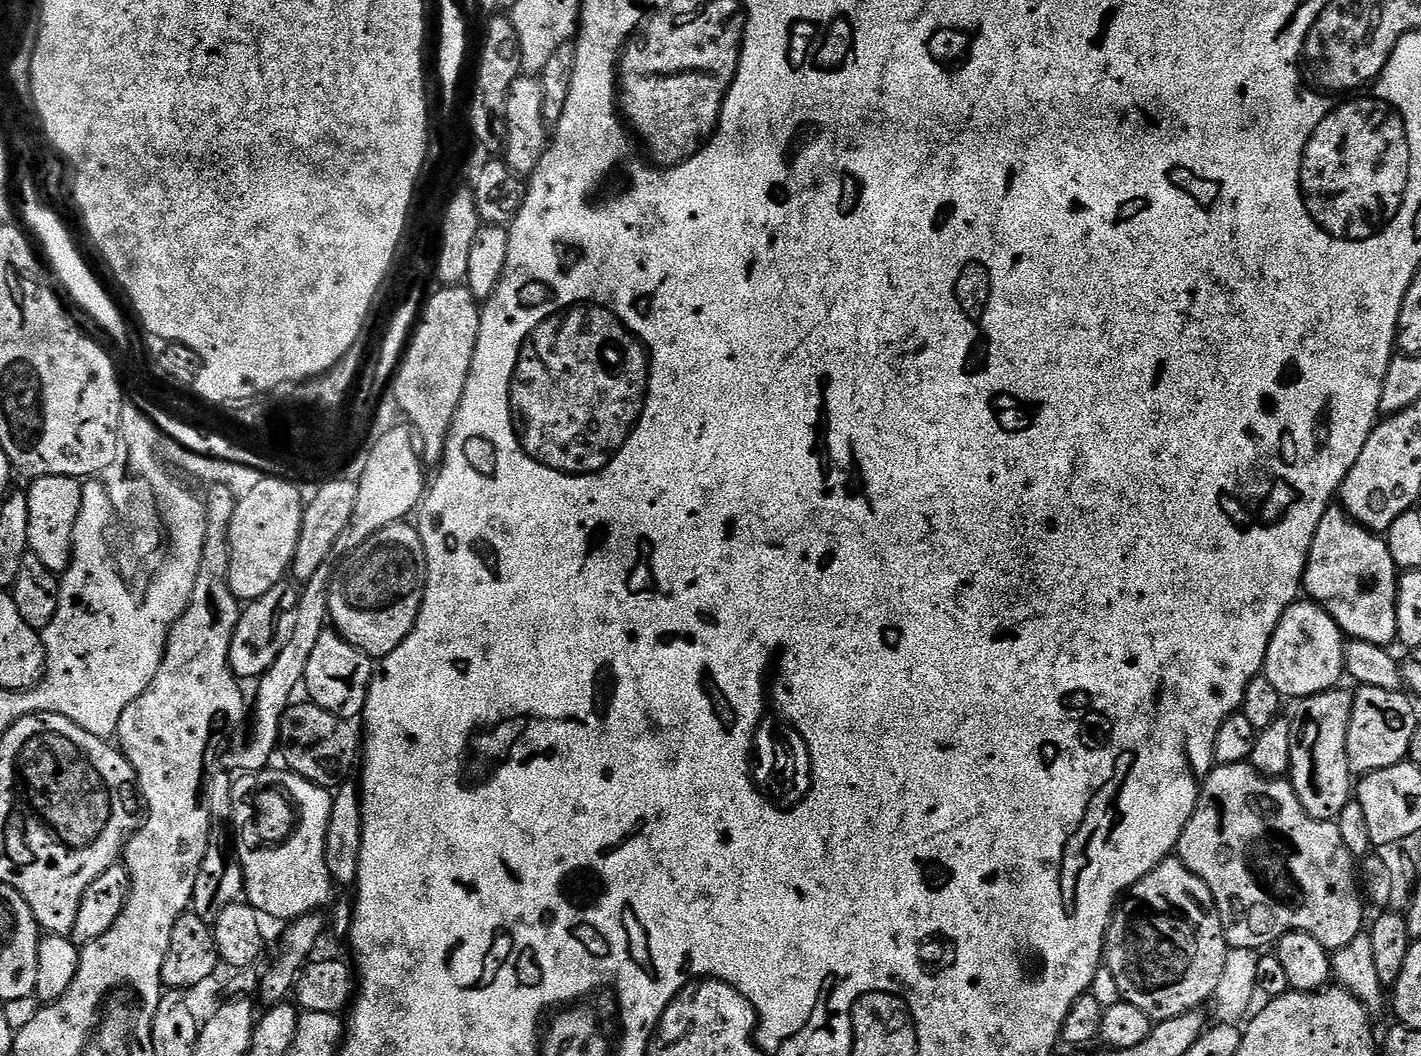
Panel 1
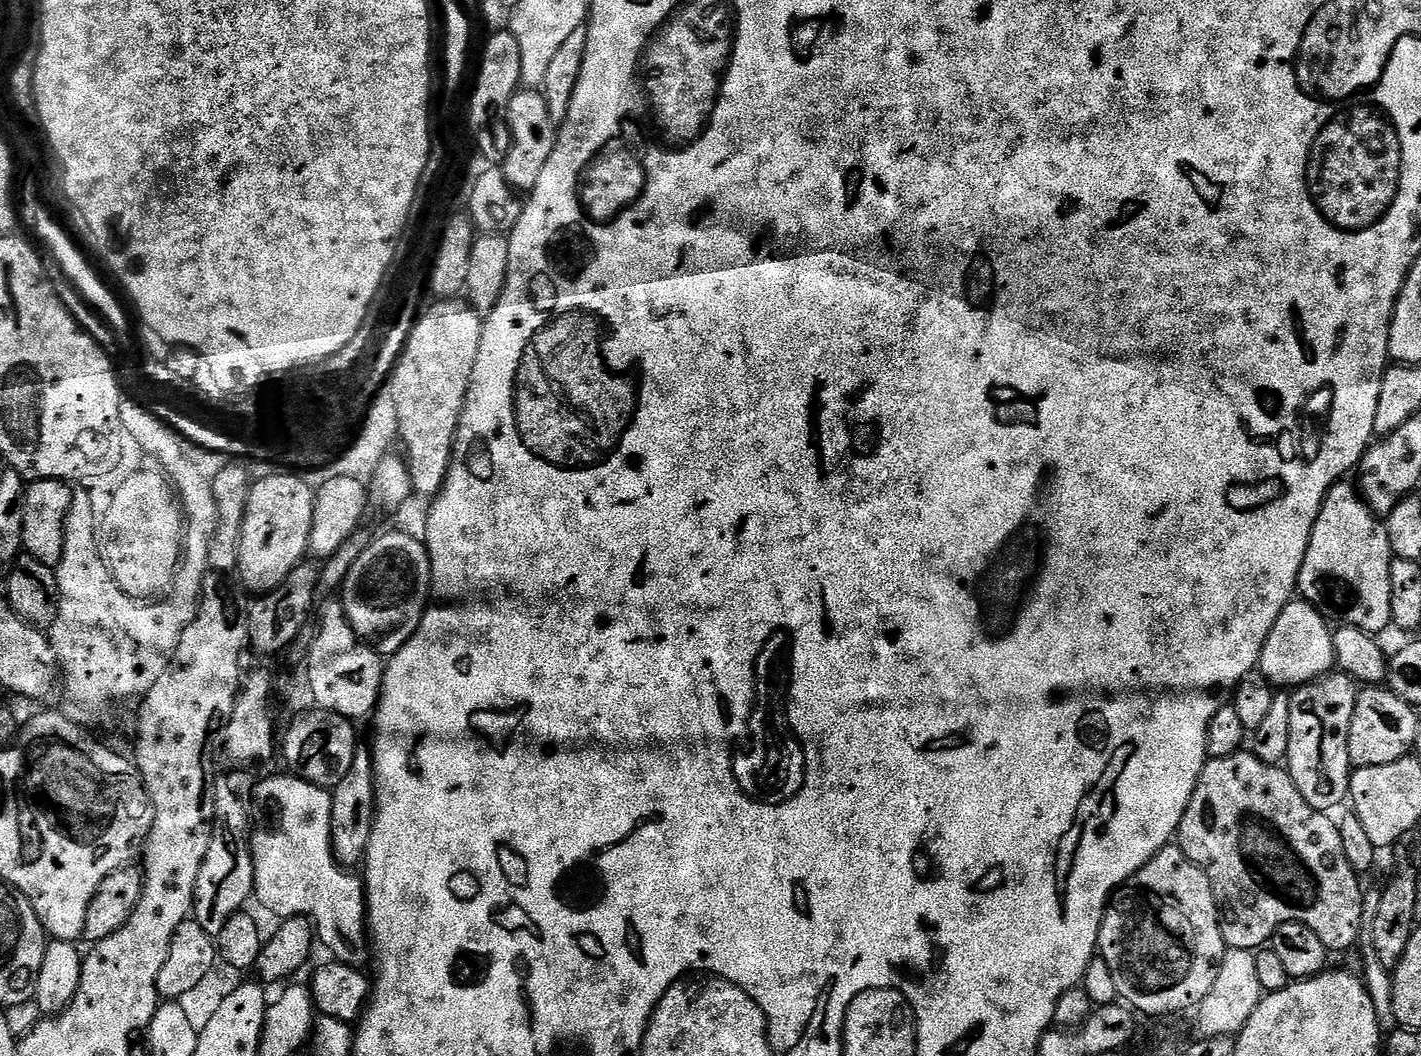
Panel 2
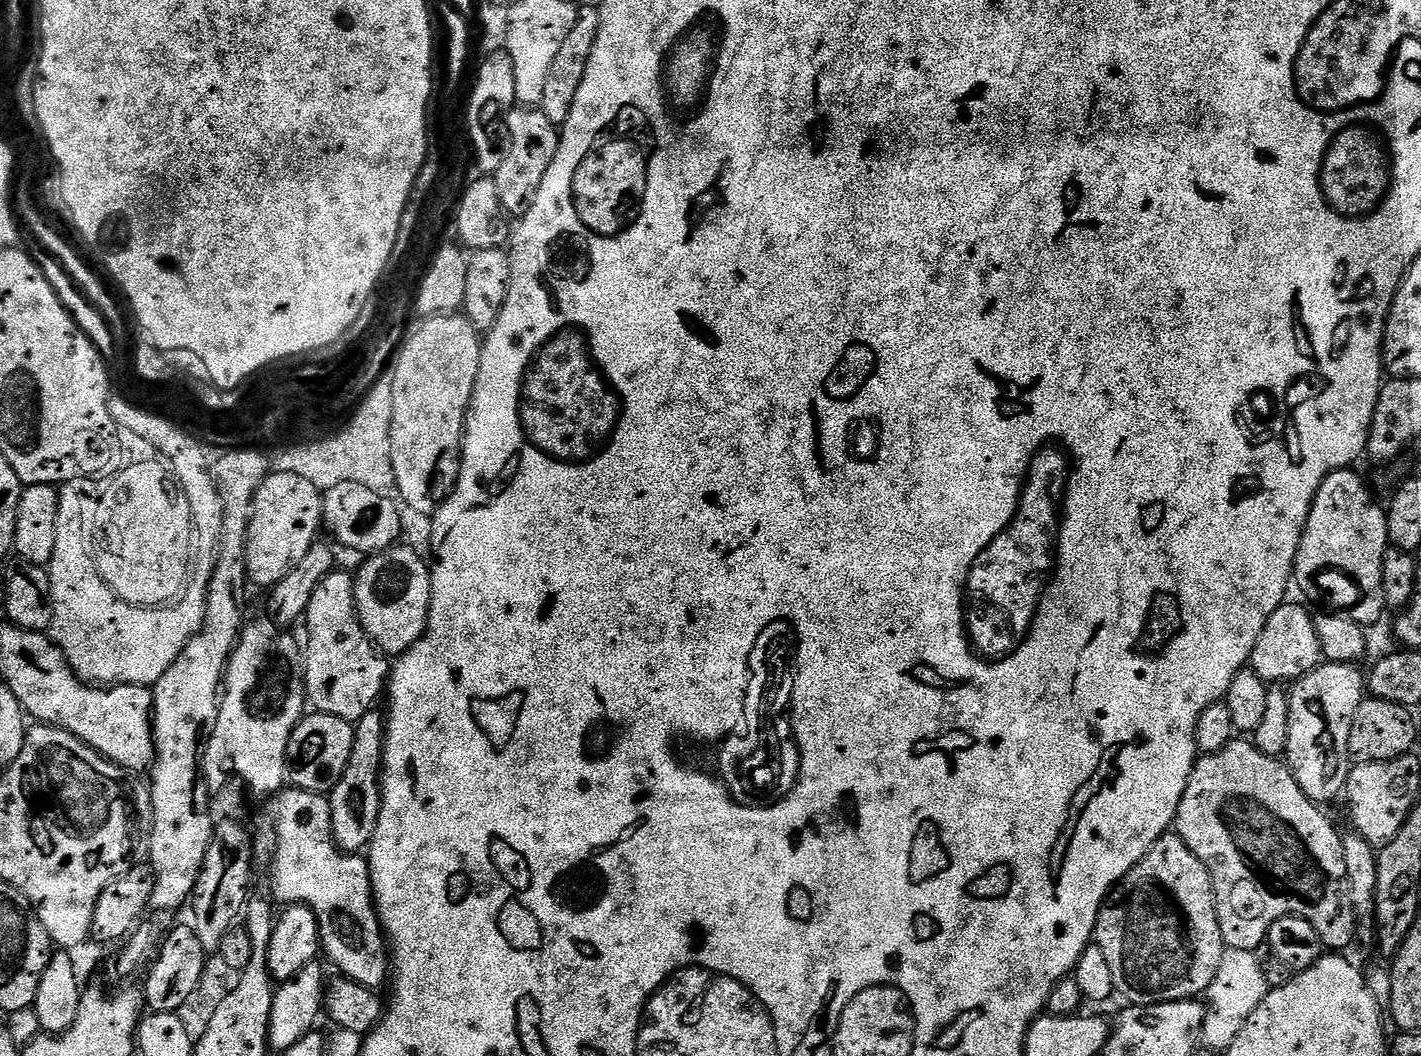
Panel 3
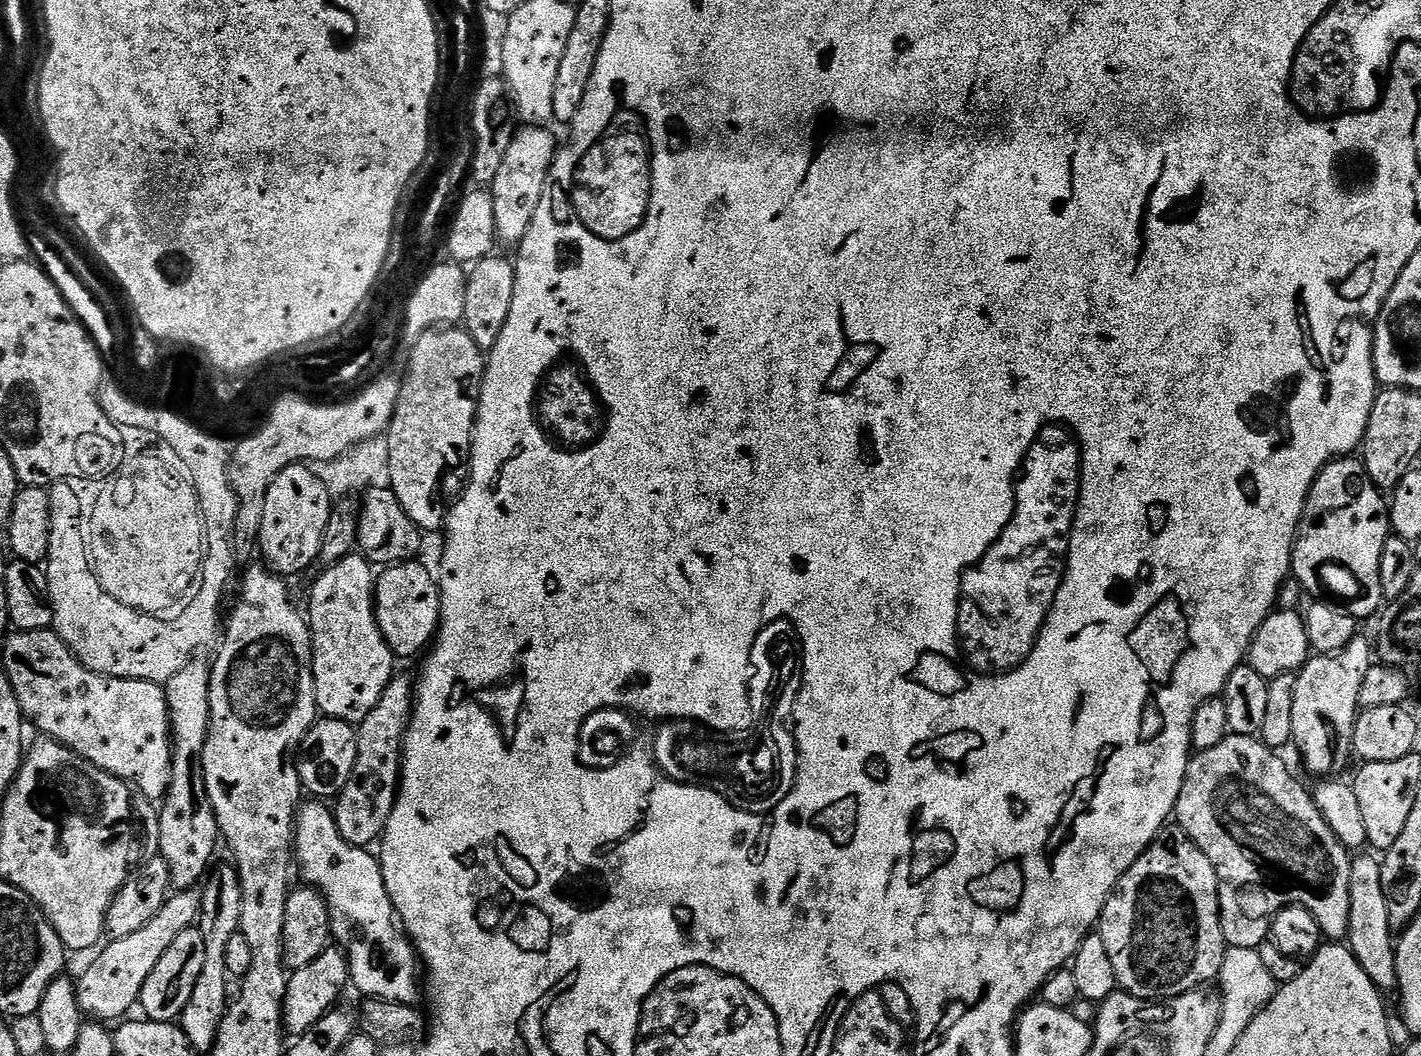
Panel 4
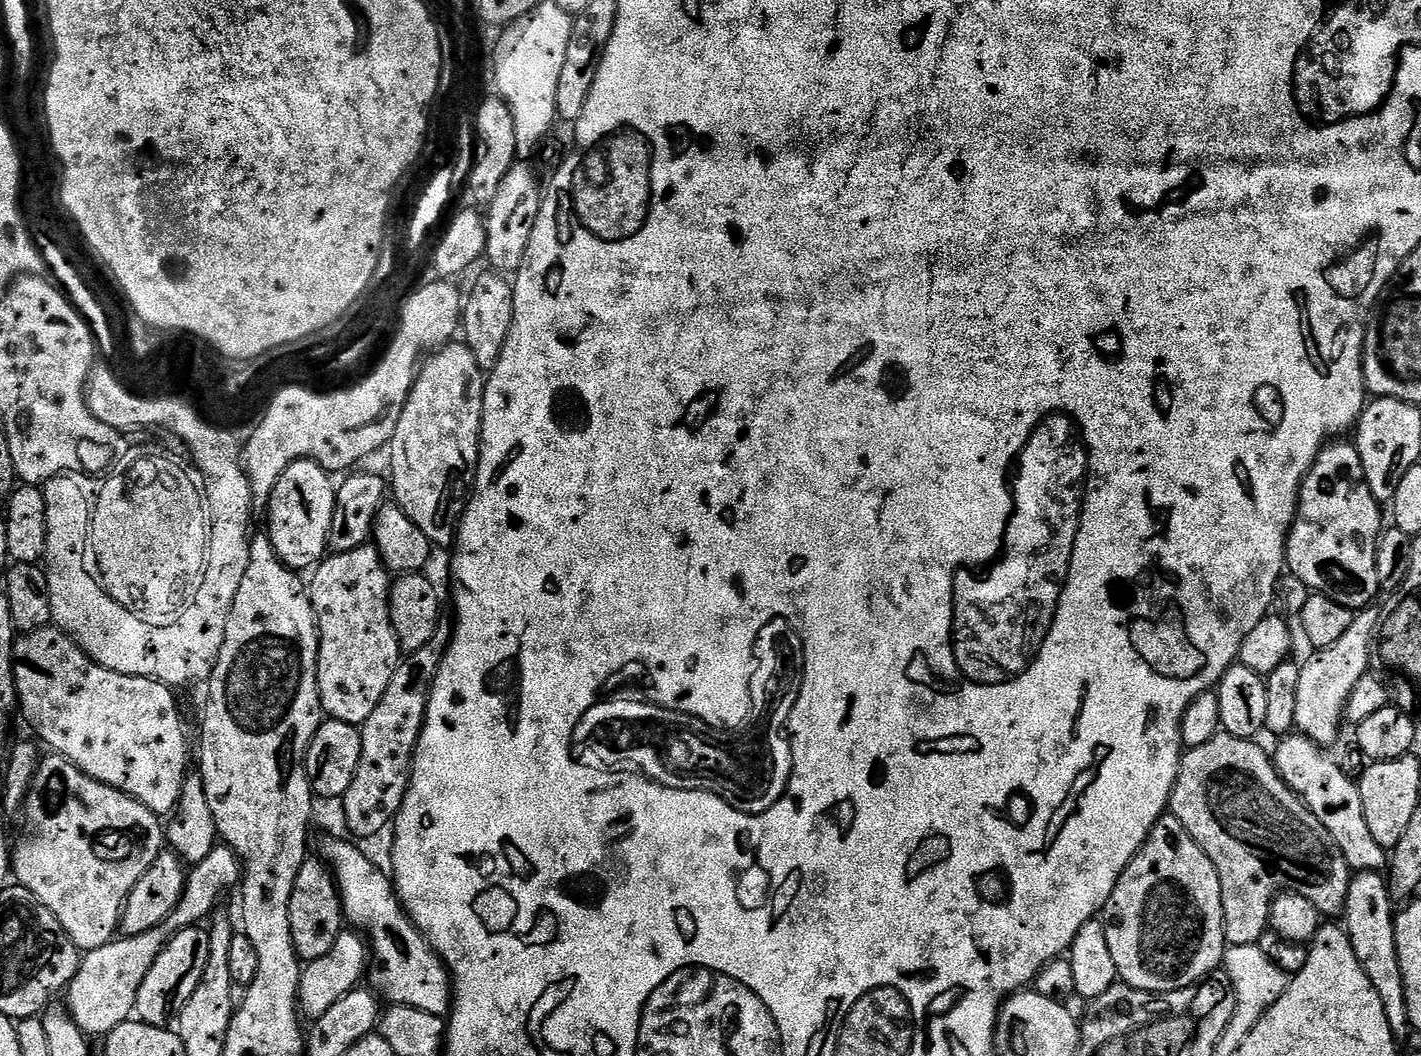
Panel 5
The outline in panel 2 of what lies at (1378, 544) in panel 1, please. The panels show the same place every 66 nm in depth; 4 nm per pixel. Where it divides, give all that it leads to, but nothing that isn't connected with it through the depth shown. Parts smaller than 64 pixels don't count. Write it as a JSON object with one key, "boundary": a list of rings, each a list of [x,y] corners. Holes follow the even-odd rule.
{"boundary":[[[1348,482],[1333,484],[1318,510],[1304,561],[1296,579],[1299,595],[1308,604],[1314,604],[1325,618],[1341,616],[1345,624],[1369,634],[1381,634],[1392,624],[1390,614],[1390,566],[1394,557],[1385,521],[1368,509],[1355,487]]]}

